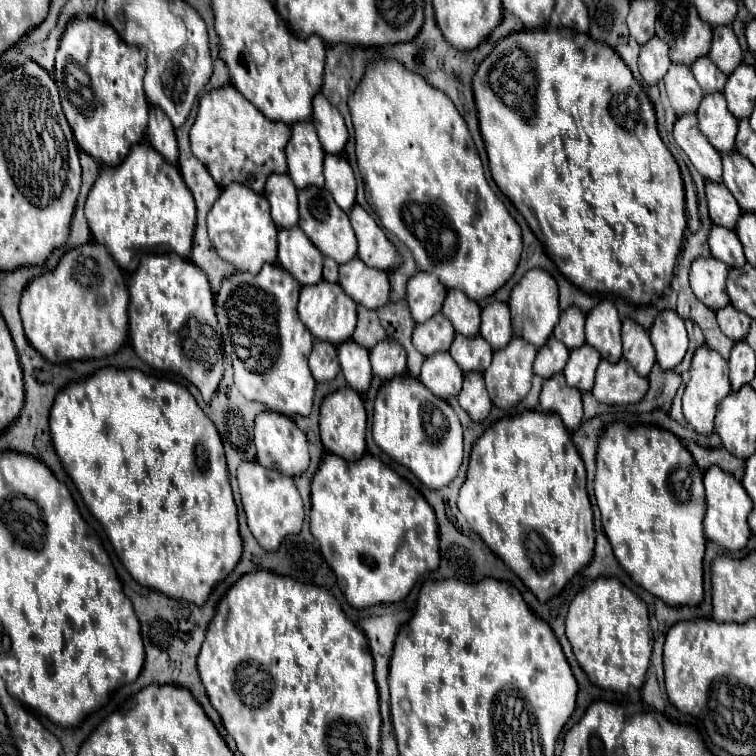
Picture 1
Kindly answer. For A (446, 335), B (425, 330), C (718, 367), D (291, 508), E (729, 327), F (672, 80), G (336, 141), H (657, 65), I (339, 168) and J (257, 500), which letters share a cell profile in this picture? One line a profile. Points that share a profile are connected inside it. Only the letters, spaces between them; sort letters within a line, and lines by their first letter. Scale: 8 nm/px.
A B
C
D J
E
F
G
H
I

